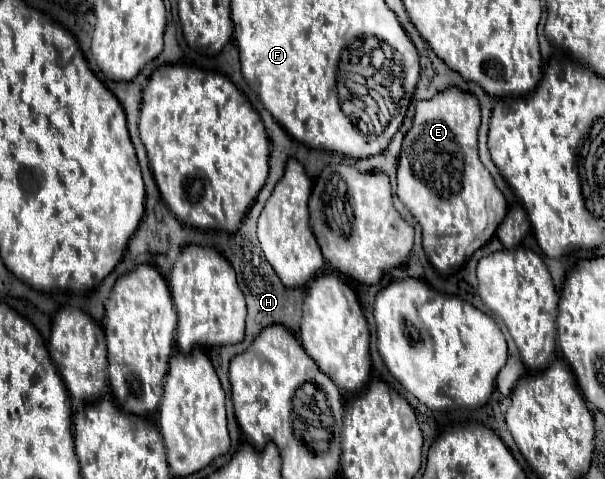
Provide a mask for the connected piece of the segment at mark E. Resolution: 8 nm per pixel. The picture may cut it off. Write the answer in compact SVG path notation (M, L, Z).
M448 88L448 92L440 92L440 96L416 102L416 116L412 128L404 136L398 158L396 194L410 210L414 220L422 226L424 252L442 276L458 272L464 262L494 236L496 228L506 216L506 200L478 158L478 126L480 104L476 96L458 88Z

